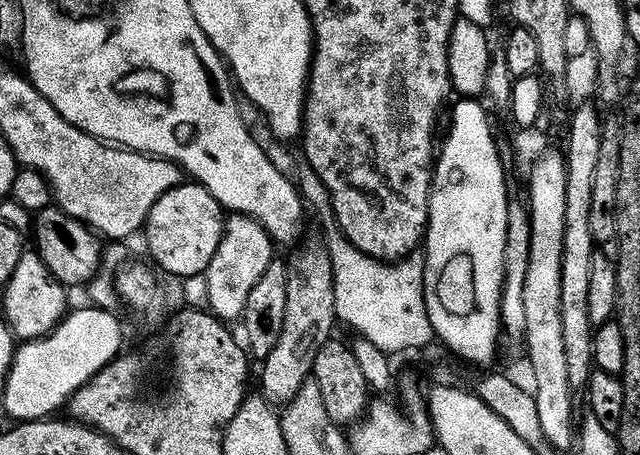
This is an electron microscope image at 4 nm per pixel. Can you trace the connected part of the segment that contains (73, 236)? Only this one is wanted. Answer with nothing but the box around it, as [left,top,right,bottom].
[32,206,103,286]

